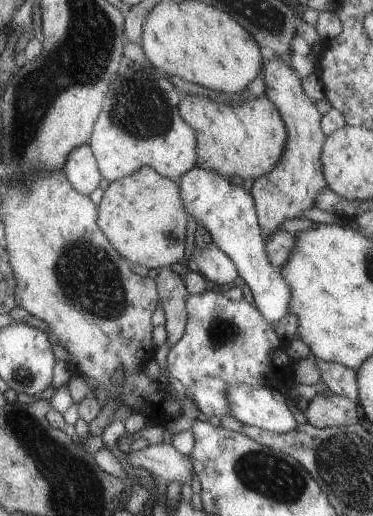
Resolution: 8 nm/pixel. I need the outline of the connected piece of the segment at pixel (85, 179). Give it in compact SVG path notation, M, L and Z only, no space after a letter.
M89 143L73 148L71 154L67 156L63 172L73 188L85 195L99 188L99 182L103 180L97 159Z

